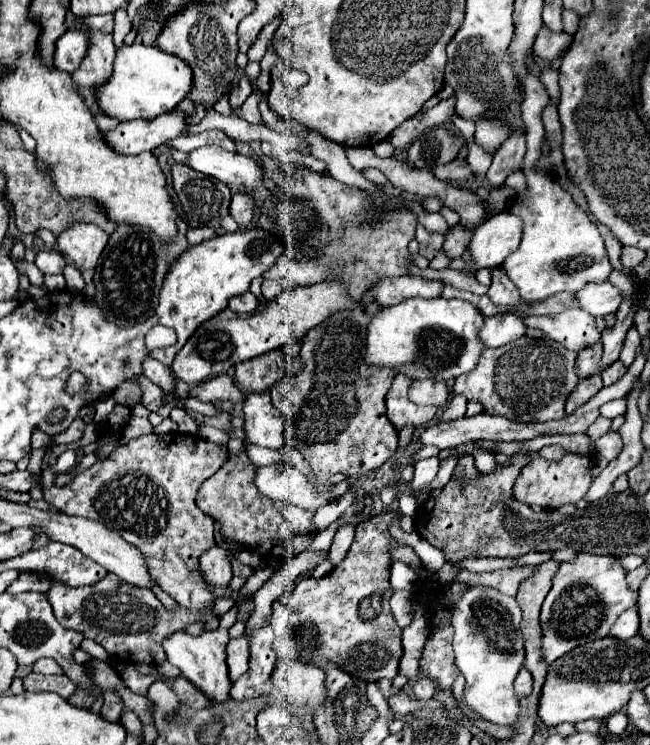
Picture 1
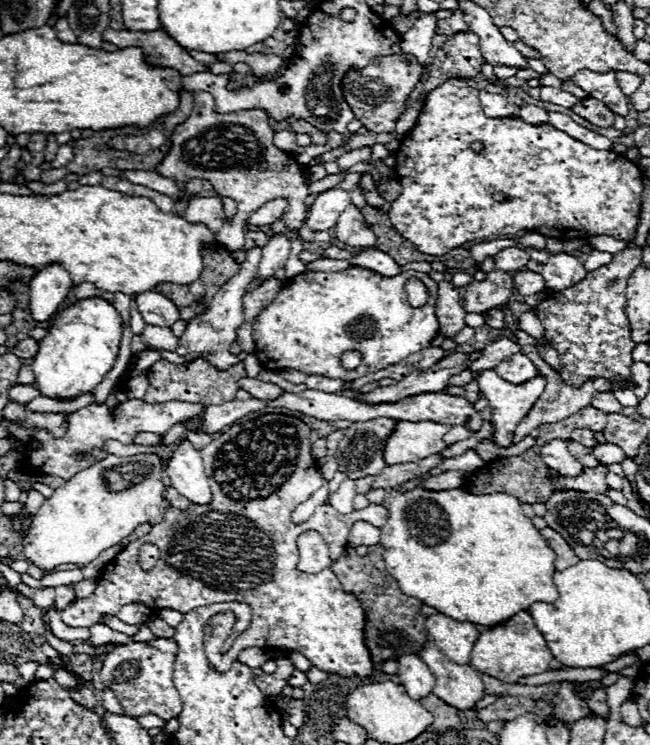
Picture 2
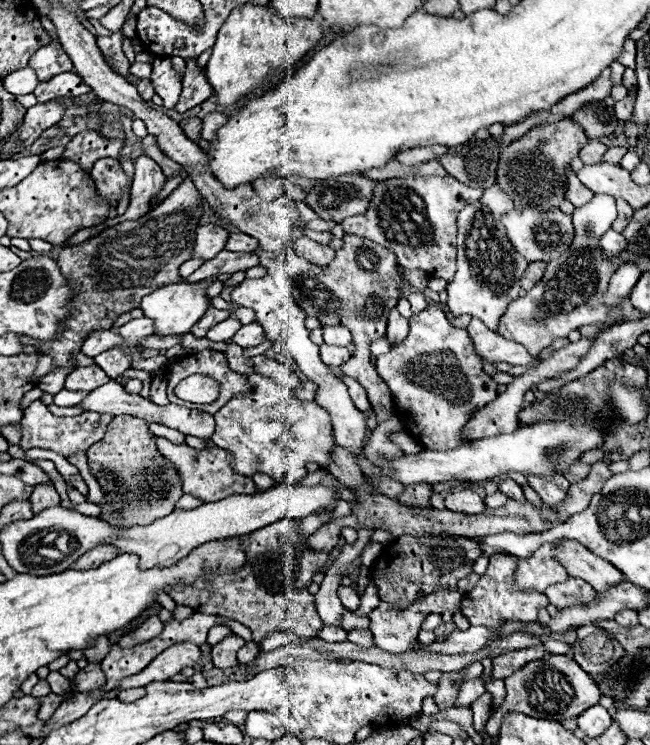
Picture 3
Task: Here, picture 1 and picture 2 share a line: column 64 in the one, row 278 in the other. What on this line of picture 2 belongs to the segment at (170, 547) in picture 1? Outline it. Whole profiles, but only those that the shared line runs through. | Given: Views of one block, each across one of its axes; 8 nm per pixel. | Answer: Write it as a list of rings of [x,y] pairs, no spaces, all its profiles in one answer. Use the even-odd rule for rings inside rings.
[[[492,270],[486,274],[486,280],[472,282],[466,286],[462,306],[466,312],[482,314],[490,308],[508,304],[514,290],[514,278],[508,272]]]

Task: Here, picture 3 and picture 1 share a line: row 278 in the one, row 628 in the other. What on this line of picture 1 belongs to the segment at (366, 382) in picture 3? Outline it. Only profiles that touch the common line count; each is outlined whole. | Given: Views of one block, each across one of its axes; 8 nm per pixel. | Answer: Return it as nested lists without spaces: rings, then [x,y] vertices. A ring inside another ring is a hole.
[[[398,510],[382,512],[378,516],[372,516],[370,520],[364,520],[356,528],[354,542],[346,554],[346,558],[332,568],[330,574],[324,578],[302,578],[290,596],[290,634],[296,642],[298,660],[316,668],[322,668],[326,664],[340,666],[346,674],[364,680],[364,682],[376,682],[382,678],[394,678],[398,674],[398,664],[402,658],[402,628],[396,624],[392,610],[390,610],[390,596],[394,594],[390,586],[390,564],[392,554],[390,546],[396,542],[388,528],[398,516]]]

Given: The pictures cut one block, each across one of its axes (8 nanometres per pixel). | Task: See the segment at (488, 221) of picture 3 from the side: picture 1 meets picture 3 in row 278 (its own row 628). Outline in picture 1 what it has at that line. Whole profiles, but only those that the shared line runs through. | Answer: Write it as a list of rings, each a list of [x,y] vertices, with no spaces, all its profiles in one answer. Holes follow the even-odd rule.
[[[470,586],[456,602],[452,614],[454,656],[456,666],[466,678],[464,704],[482,718],[510,726],[518,720],[518,698],[514,698],[512,682],[524,664],[524,638],[520,630],[522,612],[516,598],[494,588]]]

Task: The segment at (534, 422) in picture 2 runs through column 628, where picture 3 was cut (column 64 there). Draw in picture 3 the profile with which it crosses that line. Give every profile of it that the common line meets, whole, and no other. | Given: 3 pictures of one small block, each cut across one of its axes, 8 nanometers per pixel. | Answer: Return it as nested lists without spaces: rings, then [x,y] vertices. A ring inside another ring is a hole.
[[[78,366],[74,372],[68,374],[64,388],[66,390],[96,390],[98,386],[106,384],[110,378],[106,378],[106,374],[96,366]]]

